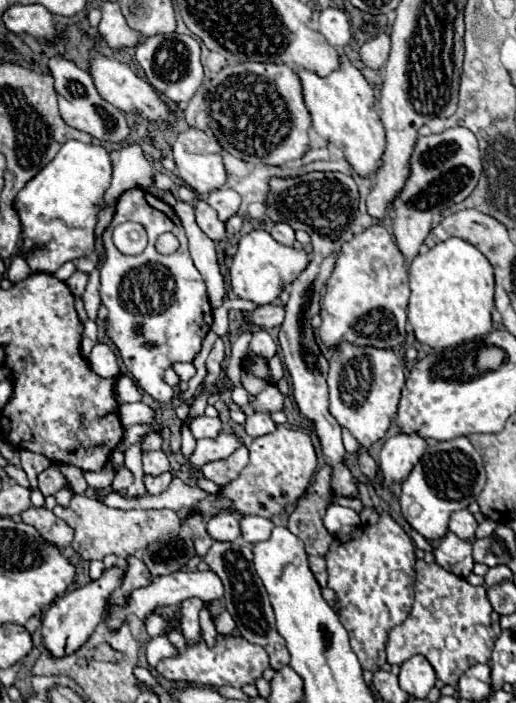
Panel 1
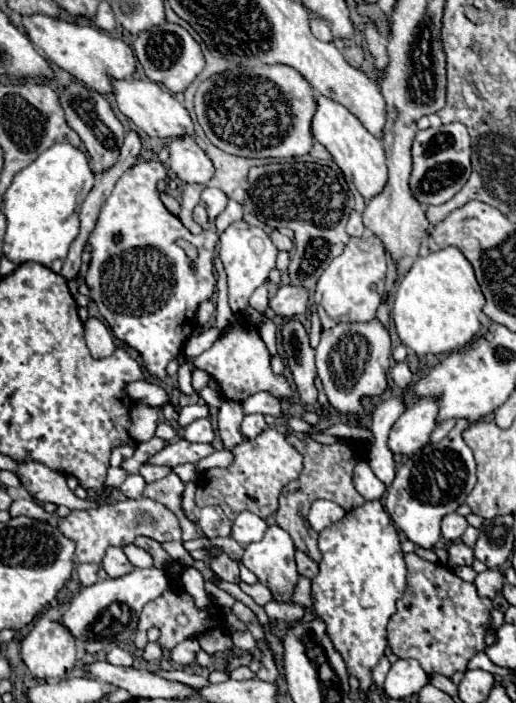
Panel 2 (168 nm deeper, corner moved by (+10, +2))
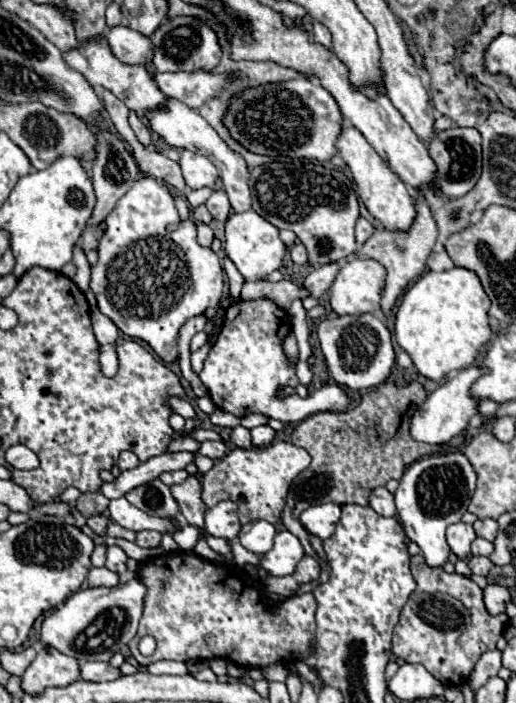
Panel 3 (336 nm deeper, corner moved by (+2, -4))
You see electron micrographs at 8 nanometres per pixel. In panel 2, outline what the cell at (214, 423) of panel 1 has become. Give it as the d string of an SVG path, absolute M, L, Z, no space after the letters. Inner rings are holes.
M199 418L199 420L193 420L185 432L183 432L183 438L189 440L189 442L211 442L213 440L213 428L211 428L211 422L209 418Z

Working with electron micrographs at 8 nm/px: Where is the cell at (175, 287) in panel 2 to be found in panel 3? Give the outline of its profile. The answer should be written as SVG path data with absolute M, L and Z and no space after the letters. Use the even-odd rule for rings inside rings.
M143 176L139 180L135 180L135 184L131 186L131 190L117 202L117 206L111 210L111 214L107 216L105 220L105 234L101 236L101 244L99 244L99 262L95 268L91 268L91 290L95 292L97 296L97 306L99 310L113 320L113 324L129 338L139 338L139 340L145 340L159 356L163 362L173 362L177 358L177 334L179 334L179 328L185 324L185 320L197 316L197 314L203 314L209 306L211 308L219 308L219 300L223 298L223 288L225 288L225 280L223 280L223 266L221 266L221 260L217 258L217 254L211 250L211 248L203 248L197 244L197 226L193 220L187 220L187 222L179 222L179 214L177 214L177 208L175 208L175 192L173 188L169 188L167 184L163 184L161 180L155 180L151 176ZM171 222L177 222L179 228L175 232L169 232L167 230L167 224Z

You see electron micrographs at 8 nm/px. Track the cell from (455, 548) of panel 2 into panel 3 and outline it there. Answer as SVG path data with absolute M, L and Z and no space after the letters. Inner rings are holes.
M471 556L469 558L469 566L473 570L473 574L477 576L487 576L487 572L493 568L493 562L485 556Z

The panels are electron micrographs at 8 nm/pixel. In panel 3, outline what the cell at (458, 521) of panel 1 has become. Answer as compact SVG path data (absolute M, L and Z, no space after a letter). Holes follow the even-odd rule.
M457 522L457 524L451 524L451 526L447 528L445 538L447 538L447 544L449 544L451 552L453 552L457 558L463 560L463 558L469 556L469 546L471 546L471 542L473 542L477 536L475 536L473 526L463 524L463 522Z

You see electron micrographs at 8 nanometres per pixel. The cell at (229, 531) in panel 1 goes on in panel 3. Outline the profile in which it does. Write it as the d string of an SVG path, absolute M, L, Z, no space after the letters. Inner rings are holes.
M223 500L215 508L209 508L205 512L205 530L217 538L237 538L237 532L241 530L237 504L233 504L231 500Z

